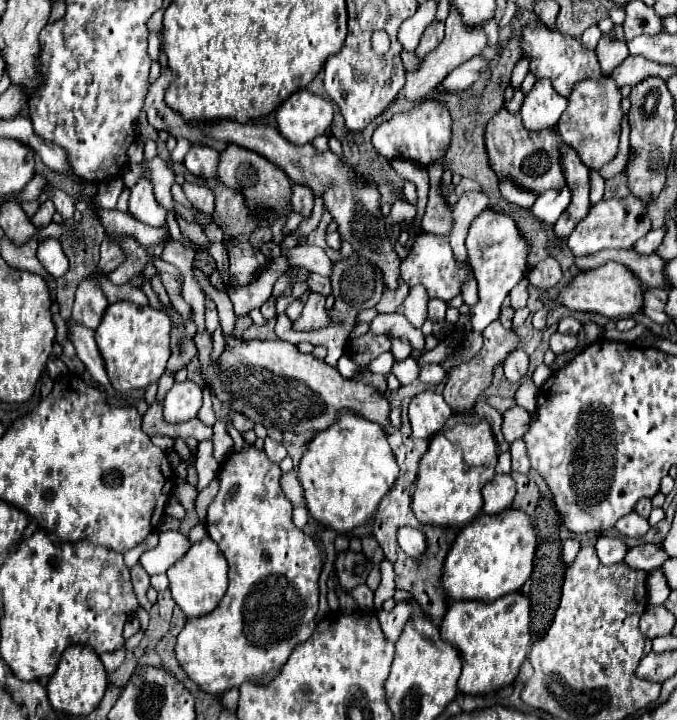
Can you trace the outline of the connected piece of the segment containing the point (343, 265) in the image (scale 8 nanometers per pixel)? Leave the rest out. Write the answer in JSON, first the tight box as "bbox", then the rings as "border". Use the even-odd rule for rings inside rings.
{"bbox":[275,256,385,367],"border":[[[355,256],[345,258],[341,262],[333,262],[329,280],[331,280],[333,298],[335,298],[335,304],[333,304],[333,308],[329,311],[331,319],[329,320],[329,325],[326,328],[315,331],[297,331],[293,328],[292,321],[285,314],[279,314],[277,324],[275,324],[275,334],[277,334],[279,340],[291,342],[295,346],[300,342],[308,342],[313,346],[324,346],[327,349],[324,361],[330,366],[336,367],[337,360],[345,352],[345,342],[347,342],[349,334],[359,324],[359,318],[357,318],[359,312],[363,312],[367,308],[373,308],[381,300],[385,284],[383,284],[383,272],[381,272],[381,268],[355,266]]]}

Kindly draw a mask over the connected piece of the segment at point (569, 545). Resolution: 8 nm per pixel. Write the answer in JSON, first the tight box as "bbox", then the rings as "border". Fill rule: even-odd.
{"bbox":[563,538,579,564],"border":[[[569,538],[569,540],[565,540],[565,542],[563,542],[563,558],[565,558],[565,562],[567,562],[567,564],[571,564],[571,562],[575,560],[577,552],[579,552],[579,540]]]}

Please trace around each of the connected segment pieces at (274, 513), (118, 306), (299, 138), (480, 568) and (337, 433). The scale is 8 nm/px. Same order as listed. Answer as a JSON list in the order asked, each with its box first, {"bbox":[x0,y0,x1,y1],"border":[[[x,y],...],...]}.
[{"bbox":[175,444,323,694],"border":[[[249,444],[241,452],[231,452],[219,468],[219,492],[207,510],[205,526],[229,564],[229,588],[213,612],[185,622],[175,646],[181,668],[207,694],[223,694],[233,686],[241,686],[245,680],[269,682],[275,672],[281,672],[293,648],[305,642],[315,630],[317,582],[323,562],[313,538],[293,526],[293,506],[283,496],[279,478],[279,464],[269,462],[263,450]]]},{"bbox":[95,302,171,394],"border":[[[133,302],[109,304],[99,328],[95,330],[95,340],[103,354],[107,374],[115,390],[125,394],[137,388],[147,388],[149,384],[159,380],[171,356],[169,338],[171,338],[171,320],[159,310],[151,306],[139,308]]]},{"bbox":[275,90,333,144],"border":[[[299,90],[277,108],[275,118],[283,138],[295,144],[307,144],[329,130],[333,106],[313,92]]]},{"bbox":[443,508,537,602],"border":[[[507,508],[499,514],[479,514],[457,534],[447,562],[443,564],[443,586],[453,600],[495,602],[505,594],[517,592],[533,572],[537,536],[529,514]]]},{"bbox":[299,410,399,532],"border":[[[339,410],[335,422],[309,442],[299,462],[299,482],[309,516],[335,532],[351,532],[363,526],[393,486],[397,474],[399,468],[387,444],[385,430],[351,410]]]}]

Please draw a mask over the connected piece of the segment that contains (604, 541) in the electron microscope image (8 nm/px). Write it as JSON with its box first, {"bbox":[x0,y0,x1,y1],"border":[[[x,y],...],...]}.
{"bbox":[597,536,627,566],"border":[[[599,536],[597,544],[597,556],[601,560],[603,566],[613,566],[623,562],[625,554],[627,554],[627,546],[621,538],[609,538],[609,536]]]}

